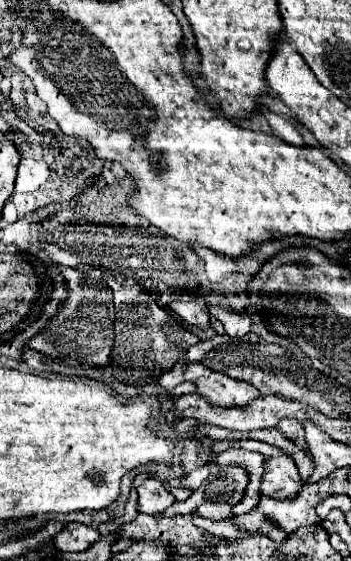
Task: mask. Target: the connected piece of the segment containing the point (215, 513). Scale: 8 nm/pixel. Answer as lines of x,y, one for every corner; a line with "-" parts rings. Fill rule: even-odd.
203,503
197,509
197,513
207,517
207,519
225,519
225,517
231,515
231,509
233,509
233,505
225,505
225,503
215,503
215,505
205,505

